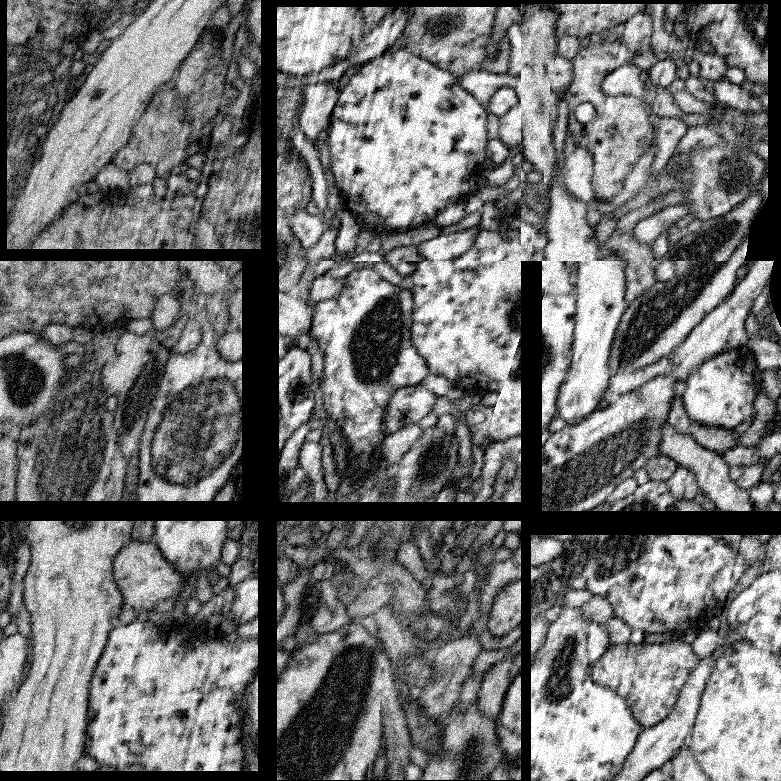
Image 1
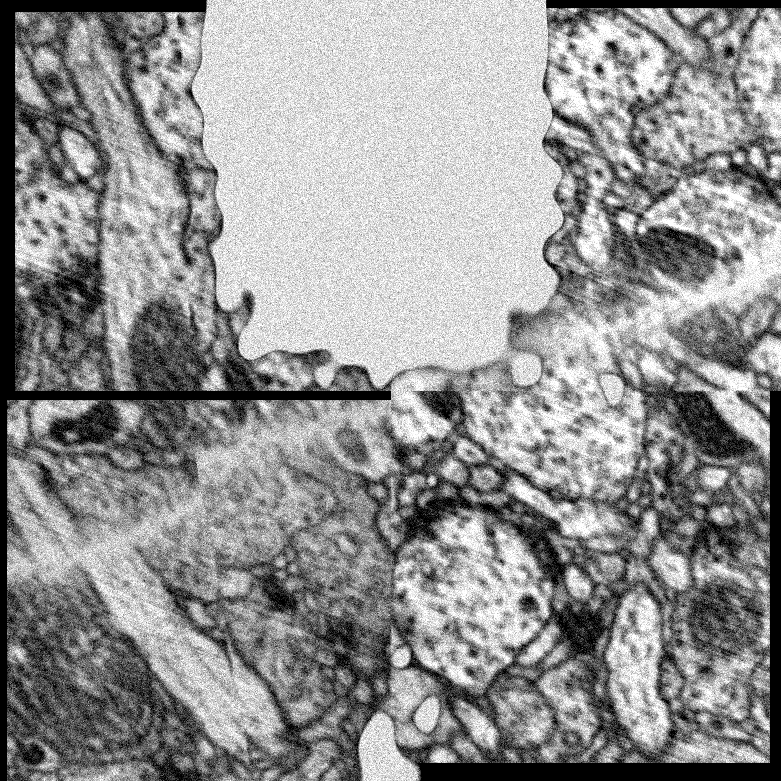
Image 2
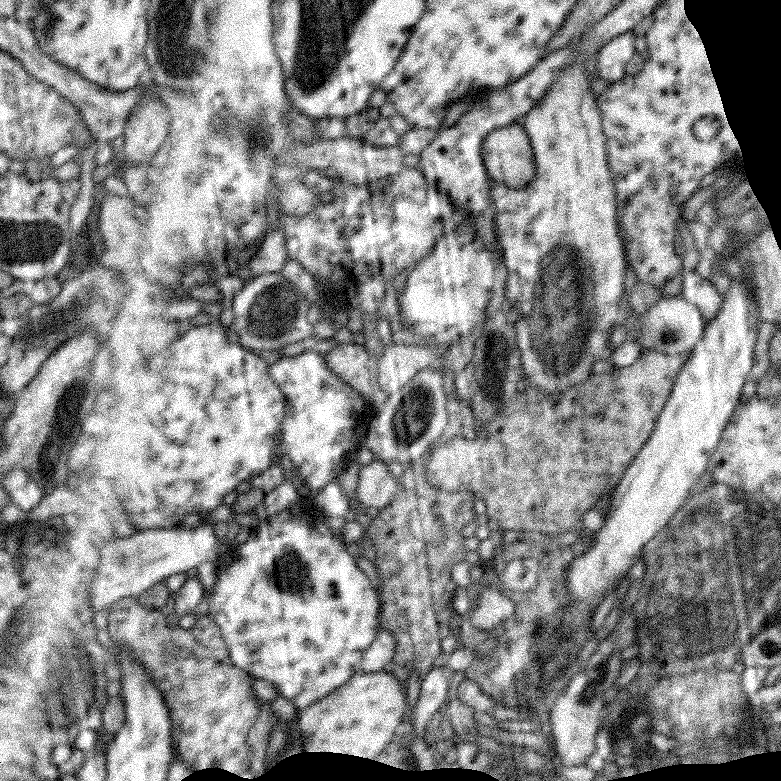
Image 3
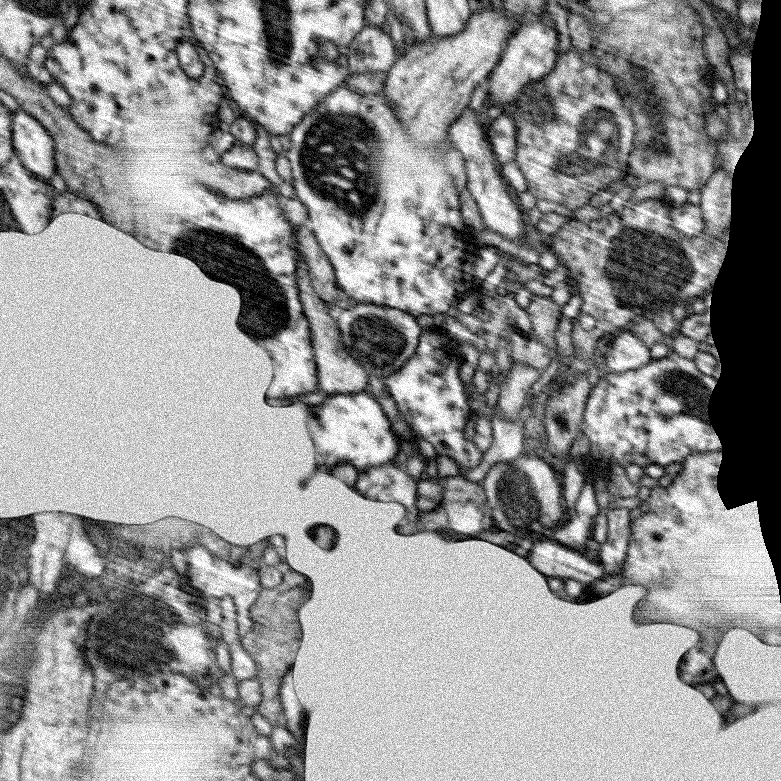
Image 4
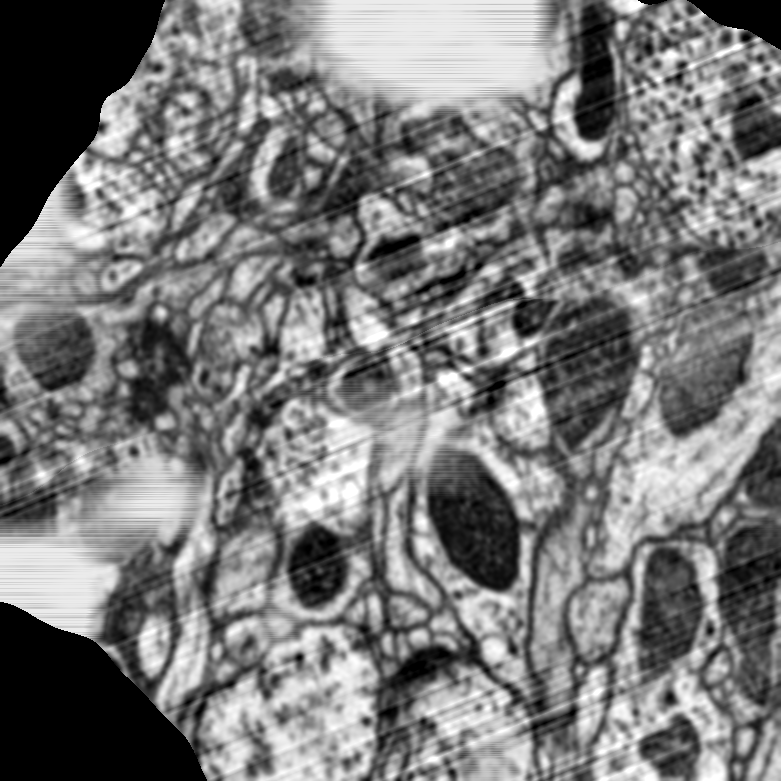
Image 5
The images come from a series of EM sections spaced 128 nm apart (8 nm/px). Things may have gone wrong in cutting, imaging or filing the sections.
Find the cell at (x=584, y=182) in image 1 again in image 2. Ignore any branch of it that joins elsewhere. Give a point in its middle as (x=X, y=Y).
(x=675, y=568)

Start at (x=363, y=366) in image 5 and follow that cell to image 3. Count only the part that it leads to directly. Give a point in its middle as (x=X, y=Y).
(x=269, y=314)

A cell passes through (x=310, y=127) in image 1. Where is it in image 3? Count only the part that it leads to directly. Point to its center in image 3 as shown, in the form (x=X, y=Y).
(x=374, y=659)

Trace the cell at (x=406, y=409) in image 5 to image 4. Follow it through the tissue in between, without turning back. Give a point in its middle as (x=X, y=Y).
(x=322, y=274)

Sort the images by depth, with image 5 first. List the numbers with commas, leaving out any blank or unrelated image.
5, 4, 3, 2, 1

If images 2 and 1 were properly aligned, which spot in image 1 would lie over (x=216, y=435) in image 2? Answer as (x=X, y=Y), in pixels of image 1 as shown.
(x=128, y=324)

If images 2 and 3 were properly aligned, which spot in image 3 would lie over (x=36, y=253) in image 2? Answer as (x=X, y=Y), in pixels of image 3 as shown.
(x=678, y=146)

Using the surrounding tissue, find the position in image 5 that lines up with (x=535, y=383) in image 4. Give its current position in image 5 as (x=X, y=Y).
(x=209, y=294)

